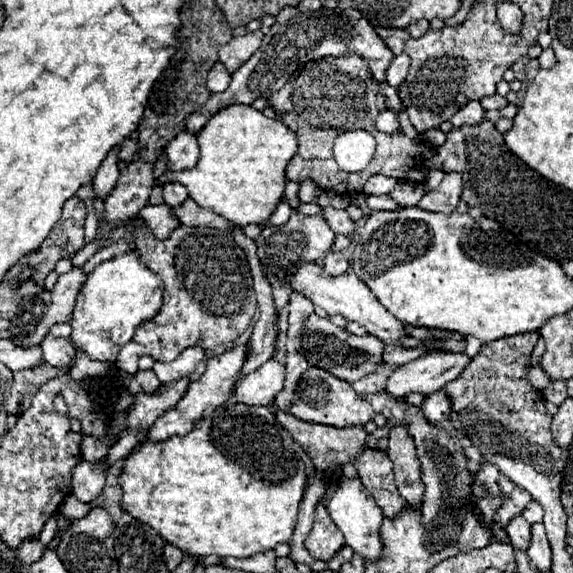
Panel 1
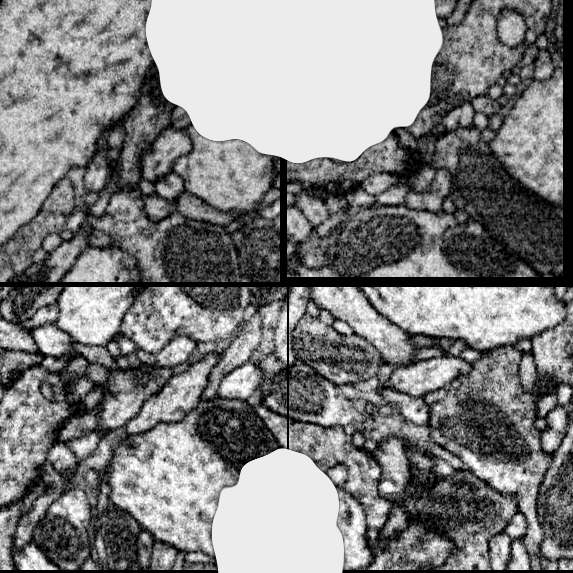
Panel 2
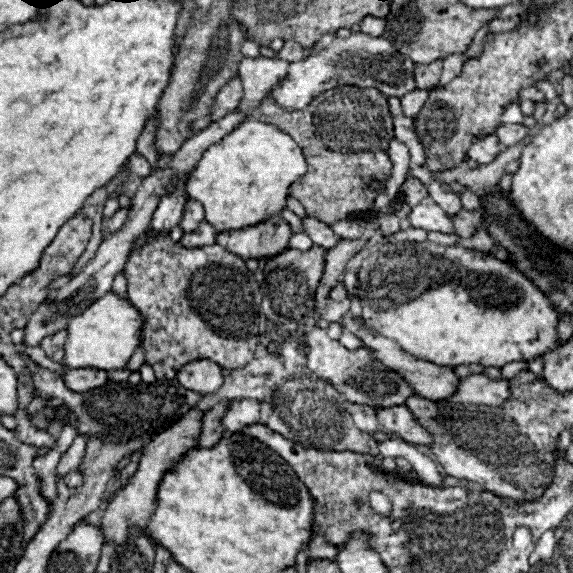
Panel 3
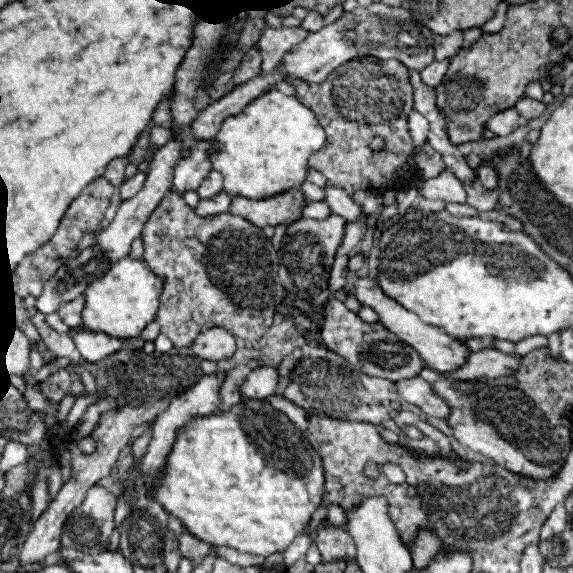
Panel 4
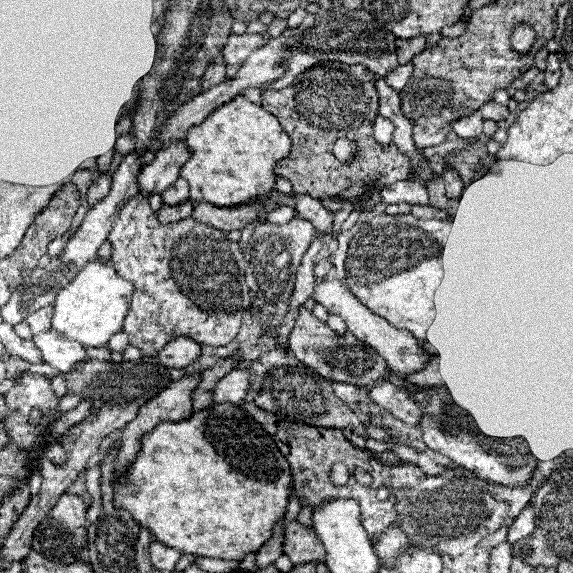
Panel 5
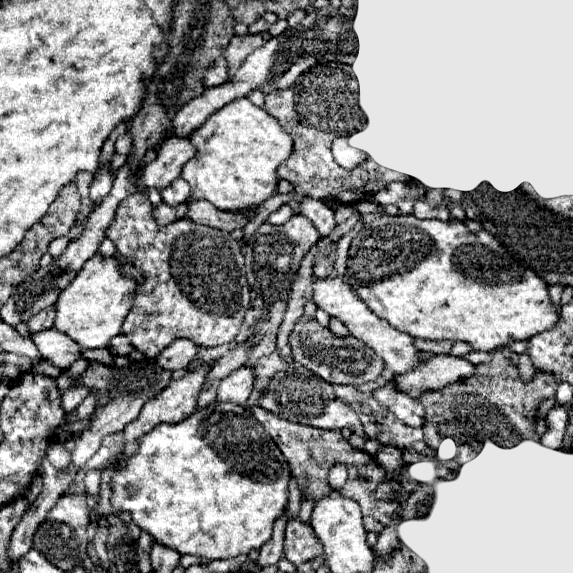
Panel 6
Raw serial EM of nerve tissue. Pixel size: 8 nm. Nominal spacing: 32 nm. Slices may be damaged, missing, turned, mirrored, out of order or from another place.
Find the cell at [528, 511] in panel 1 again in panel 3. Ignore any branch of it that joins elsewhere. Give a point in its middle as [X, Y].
[546, 546]

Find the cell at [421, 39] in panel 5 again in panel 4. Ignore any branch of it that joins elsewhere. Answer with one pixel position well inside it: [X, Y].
[446, 47]

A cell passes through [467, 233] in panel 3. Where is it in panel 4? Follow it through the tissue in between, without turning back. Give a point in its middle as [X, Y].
[483, 199]

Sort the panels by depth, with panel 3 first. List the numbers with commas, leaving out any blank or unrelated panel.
3, 4, 5, 6, 2, 1

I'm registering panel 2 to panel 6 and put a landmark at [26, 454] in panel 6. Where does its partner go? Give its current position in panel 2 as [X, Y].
[26, 450]

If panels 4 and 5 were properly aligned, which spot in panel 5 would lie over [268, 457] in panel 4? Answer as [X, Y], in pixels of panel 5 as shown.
[237, 462]

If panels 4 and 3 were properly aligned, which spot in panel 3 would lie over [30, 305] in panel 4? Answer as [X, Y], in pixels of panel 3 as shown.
[15, 340]

